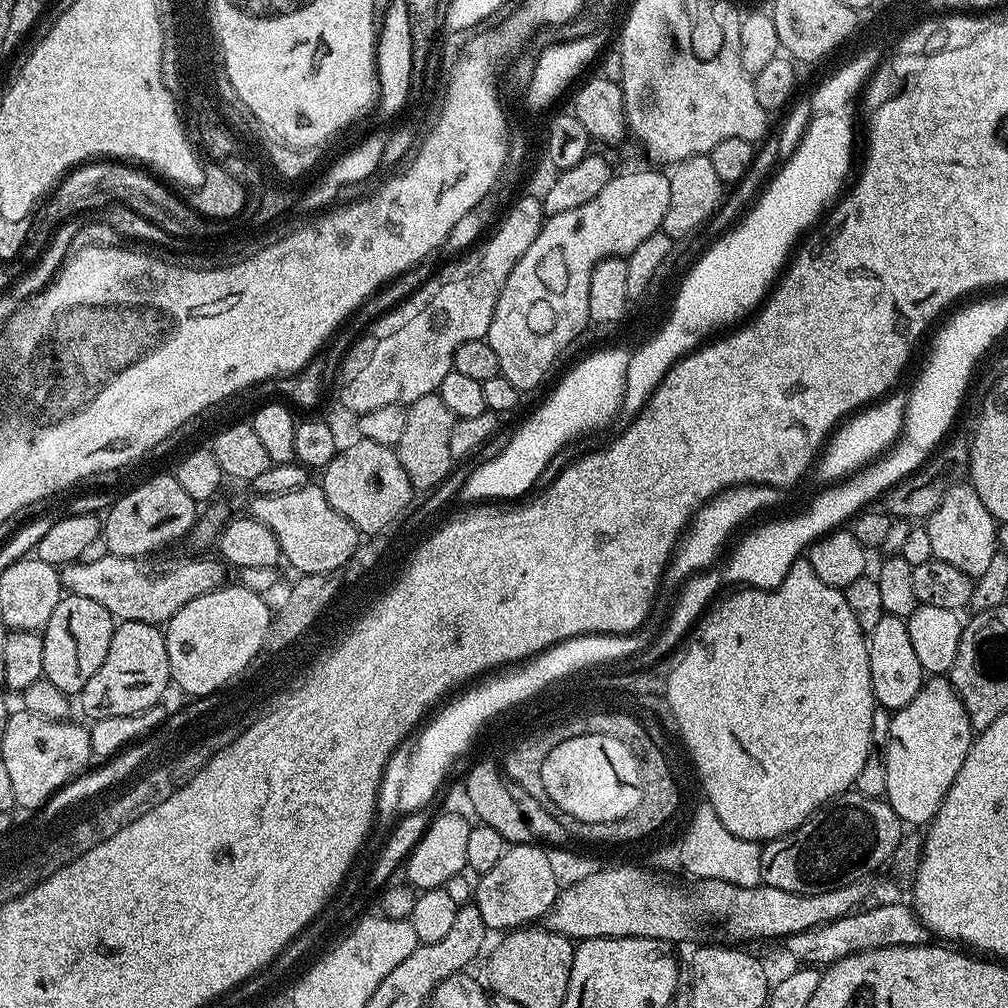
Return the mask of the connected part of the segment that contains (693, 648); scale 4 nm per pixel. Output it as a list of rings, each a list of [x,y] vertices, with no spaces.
[[[806,558],[798,559],[794,566],[790,566],[786,578],[782,578],[777,588],[744,586],[733,592],[736,593],[726,597],[721,604],[713,603],[691,629],[686,640],[684,664],[676,667],[676,676],[672,676],[670,681],[670,695],[672,708],[676,708],[676,717],[680,720],[680,728],[684,728],[687,744],[692,744],[694,759],[696,764],[700,764],[700,772],[704,775],[704,784],[708,784],[703,795],[707,803],[712,805],[714,814],[718,814],[722,826],[726,826],[730,834],[747,840],[767,842],[800,828],[802,822],[806,822],[817,808],[855,785],[869,752],[874,748],[872,719],[878,705],[870,682],[870,654],[866,634],[862,626],[858,626],[843,591],[834,586],[826,586],[826,582],[822,582],[822,578],[814,574],[814,566],[810,566]]]

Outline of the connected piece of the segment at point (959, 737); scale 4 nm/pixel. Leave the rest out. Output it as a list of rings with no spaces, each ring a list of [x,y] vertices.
[[[929,679],[918,690],[914,702],[895,709],[890,722],[888,747],[883,753],[886,762],[886,790],[884,796],[888,805],[898,814],[905,825],[927,825],[936,816],[940,803],[946,798],[952,783],[958,778],[958,770],[962,770],[962,762],[966,762],[966,754],[974,739],[974,729],[966,714],[966,706],[962,706],[960,695],[953,688],[951,679]]]

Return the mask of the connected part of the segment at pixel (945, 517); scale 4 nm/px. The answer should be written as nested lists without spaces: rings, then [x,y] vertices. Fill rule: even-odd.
[[[956,482],[944,493],[935,510],[926,518],[933,557],[956,566],[966,575],[977,578],[985,574],[998,551],[998,521],[982,506],[982,498],[971,483]]]

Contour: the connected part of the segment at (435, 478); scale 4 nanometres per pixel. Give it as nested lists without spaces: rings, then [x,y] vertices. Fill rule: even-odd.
[[[438,394],[418,398],[413,404],[407,405],[407,410],[404,433],[394,447],[413,489],[417,493],[428,494],[448,477],[454,467],[450,454],[450,430],[456,425],[457,418]]]

